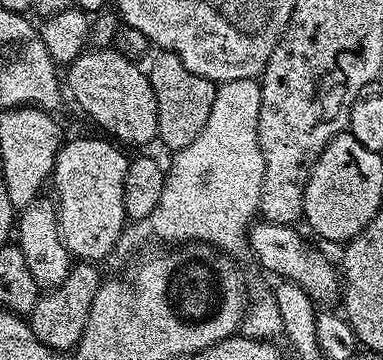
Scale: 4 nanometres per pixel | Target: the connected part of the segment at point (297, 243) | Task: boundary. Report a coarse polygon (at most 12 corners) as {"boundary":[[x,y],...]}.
{"boundary":[[257,220],[248,249],[313,302],[341,296],[337,266],[299,228]]}

